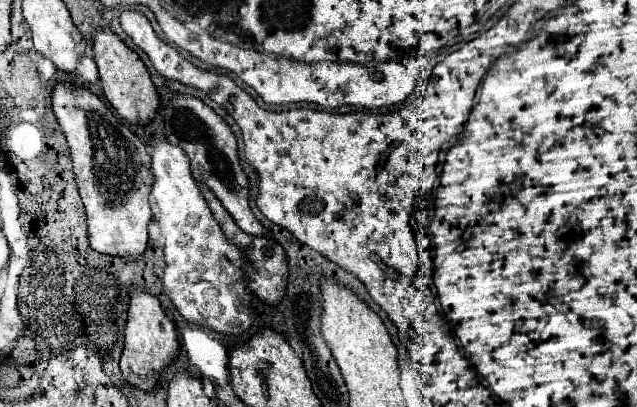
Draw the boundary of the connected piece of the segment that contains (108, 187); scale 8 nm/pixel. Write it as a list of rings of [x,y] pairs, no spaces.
[[[59,82],[53,90],[51,104],[71,150],[73,174],[87,212],[91,248],[111,256],[139,258],[147,248],[147,224],[153,218],[149,208],[149,184],[153,184],[153,176],[149,176],[149,154],[143,140],[135,136],[121,120],[117,120],[113,110],[107,108],[105,102],[101,102],[99,96],[95,96],[87,88],[81,88],[81,94],[77,94],[65,82]]]

